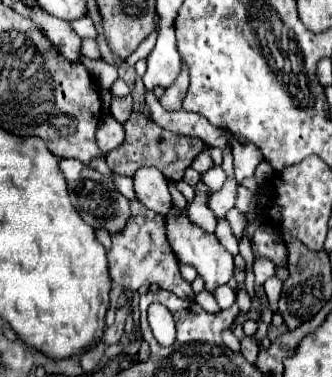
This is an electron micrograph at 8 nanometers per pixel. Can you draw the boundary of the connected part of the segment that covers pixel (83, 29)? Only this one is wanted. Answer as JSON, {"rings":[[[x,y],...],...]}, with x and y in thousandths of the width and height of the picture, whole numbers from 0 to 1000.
{"rings":[[[268,42],[211,56],[208,61],[244,101],[274,101],[274,106],[292,101],[292,80],[286,80],[286,69],[280,69],[280,58],[274,58]]]}

